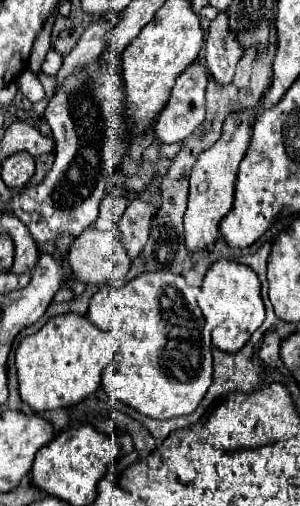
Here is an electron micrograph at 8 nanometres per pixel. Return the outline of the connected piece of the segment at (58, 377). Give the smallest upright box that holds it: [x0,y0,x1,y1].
[16,313,116,413]

